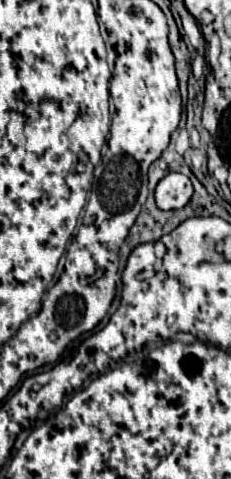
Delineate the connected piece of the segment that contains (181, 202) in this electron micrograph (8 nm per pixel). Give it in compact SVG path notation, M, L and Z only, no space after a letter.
M168 172L156 186L156 204L162 210L184 208L192 196L192 182L180 172Z

